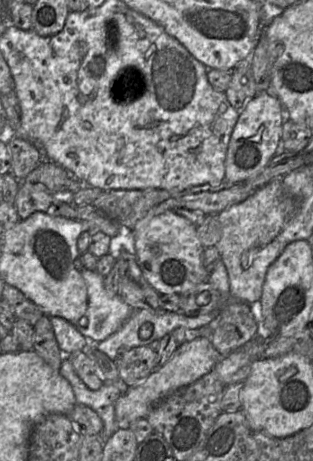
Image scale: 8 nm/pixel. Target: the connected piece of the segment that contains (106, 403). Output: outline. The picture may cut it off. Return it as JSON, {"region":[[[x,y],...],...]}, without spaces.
{"region":[[[64,355],[59,372],[72,386],[77,403],[91,407],[103,422],[103,429],[97,436],[104,443],[117,429],[115,402],[129,388],[122,379],[105,381],[103,386],[92,390],[79,378],[71,361]]]}

